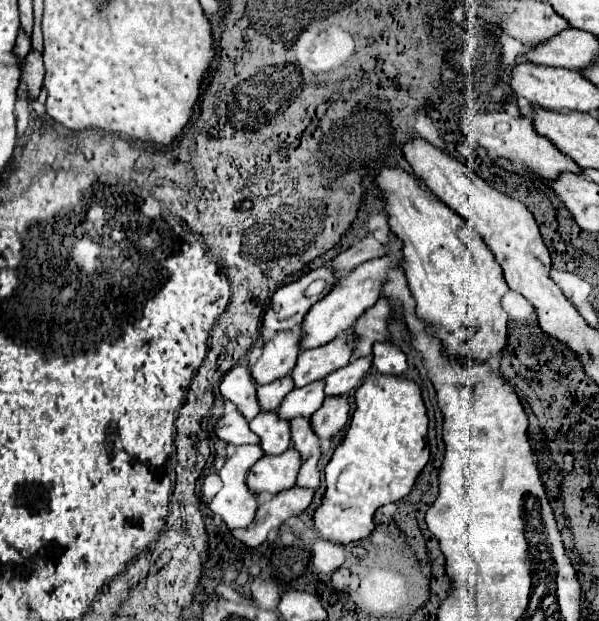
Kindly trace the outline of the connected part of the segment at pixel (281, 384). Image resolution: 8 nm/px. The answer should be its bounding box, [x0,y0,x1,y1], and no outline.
[257,376,295,410]

